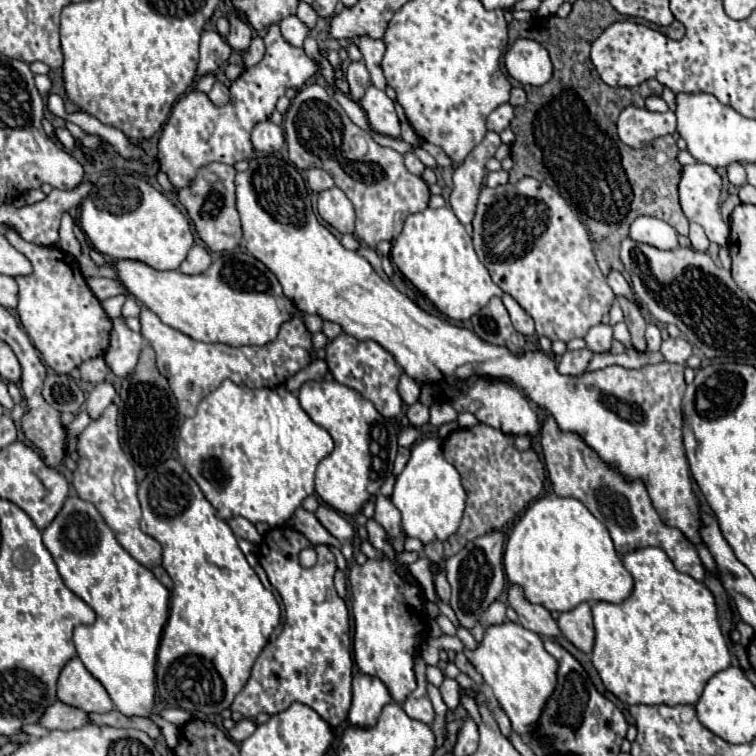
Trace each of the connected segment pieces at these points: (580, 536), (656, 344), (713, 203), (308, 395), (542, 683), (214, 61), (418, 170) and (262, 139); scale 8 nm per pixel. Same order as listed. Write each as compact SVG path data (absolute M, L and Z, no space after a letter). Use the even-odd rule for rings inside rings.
M558 495L534 501L512 527L504 551L504 571L510 583L524 589L528 601L558 613L580 603L622 603L634 587L634 579L624 569L606 525L578 499Z
M648 325L648 327L646 327L644 339L646 339L646 351L648 351L648 353L654 353L654 351L660 349L662 337L660 337L660 329L658 329L656 325Z
M696 163L696 165L686 165L682 171L682 181L680 181L680 205L688 221L694 221L704 227L706 235L710 241L718 245L728 243L728 223L722 221L720 217L720 195L722 195L722 179L714 171L714 167Z
M332 379L306 381L298 399L308 417L324 427L334 439L334 451L324 457L316 471L316 493L324 503L340 513L356 515L364 503L374 497L388 477L388 467L396 457L396 429L390 419L382 417L376 407L358 391Z
M506 621L502 625L488 627L480 647L476 651L464 653L476 671L484 677L484 681L492 687L494 697L512 721L512 729L518 735L528 737L538 751L544 751L544 737L536 737L536 729L542 709L556 689L558 661L544 649L542 639L534 631L524 629L520 623Z
M204 31L200 37L200 63L196 75L202 77L214 73L222 65L226 65L230 53L232 47L224 41L222 35L218 35L216 31Z
M406 153L406 155L404 155L404 161L406 161L406 169L408 169L410 173L414 173L414 175L422 175L422 171L424 171L424 163L422 163L414 153Z
M272 121L256 123L252 129L252 145L256 151L264 151L264 153L272 153L272 151L282 149L282 145L284 145L282 127Z

